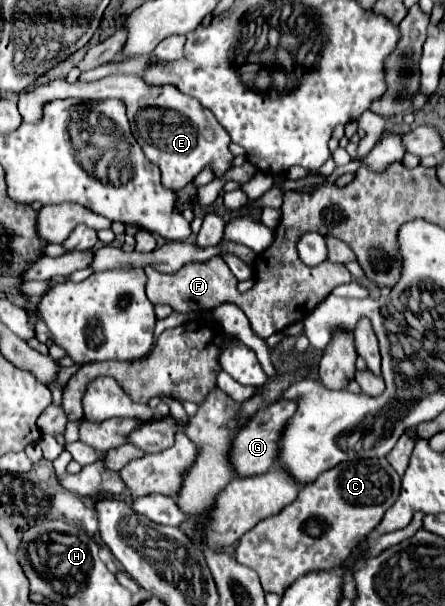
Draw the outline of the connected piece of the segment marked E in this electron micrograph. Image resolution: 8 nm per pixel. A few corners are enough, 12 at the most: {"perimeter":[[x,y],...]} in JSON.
{"perimeter":[[140,76],[24,90],[24,122],[56,98],[126,102],[132,134],[182,190],[232,166],[230,136],[174,86]]}

